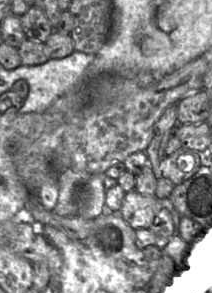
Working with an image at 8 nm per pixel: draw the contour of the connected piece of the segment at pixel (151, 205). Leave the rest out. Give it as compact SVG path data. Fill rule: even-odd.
M137 191L125 194L120 215L134 230L149 229L162 203L155 197L147 197Z

